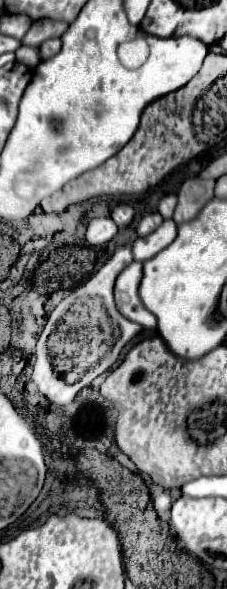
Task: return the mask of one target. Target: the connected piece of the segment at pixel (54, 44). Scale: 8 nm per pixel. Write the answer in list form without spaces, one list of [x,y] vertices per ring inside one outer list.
[[[48,39],[48,41],[44,41],[44,43],[40,45],[40,49],[38,49],[40,61],[46,61],[46,59],[54,57],[54,55],[60,51],[60,45],[62,45],[60,39]]]

